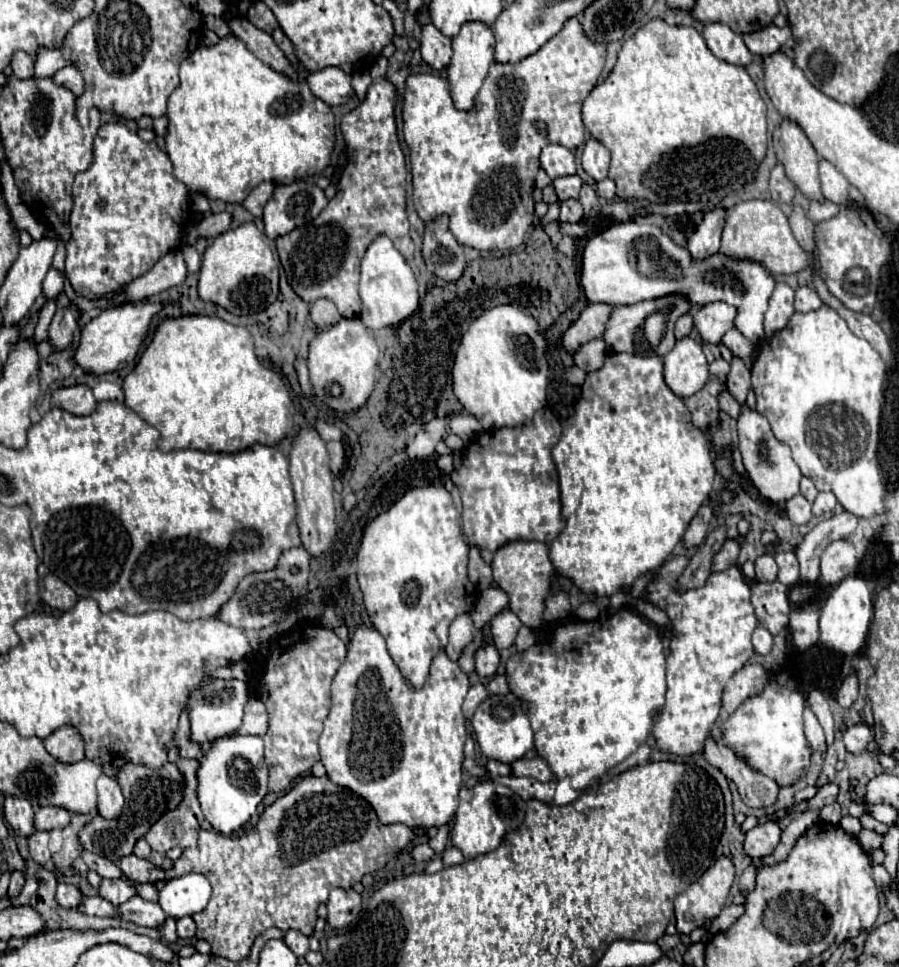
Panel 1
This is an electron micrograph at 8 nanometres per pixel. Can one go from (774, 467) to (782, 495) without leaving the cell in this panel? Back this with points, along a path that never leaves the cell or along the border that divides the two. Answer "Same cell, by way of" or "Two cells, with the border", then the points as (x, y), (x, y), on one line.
Same cell, by way of (775, 482)

